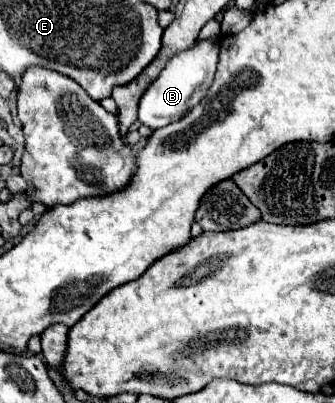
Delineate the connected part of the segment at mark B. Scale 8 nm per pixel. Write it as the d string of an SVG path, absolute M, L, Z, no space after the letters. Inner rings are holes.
M211 37L207 41L195 43L191 49L181 51L173 59L169 59L167 67L159 73L159 79L155 79L141 97L139 121L155 131L173 121L183 119L207 95L207 89L215 77L217 55L219 55L219 43L217 37Z

